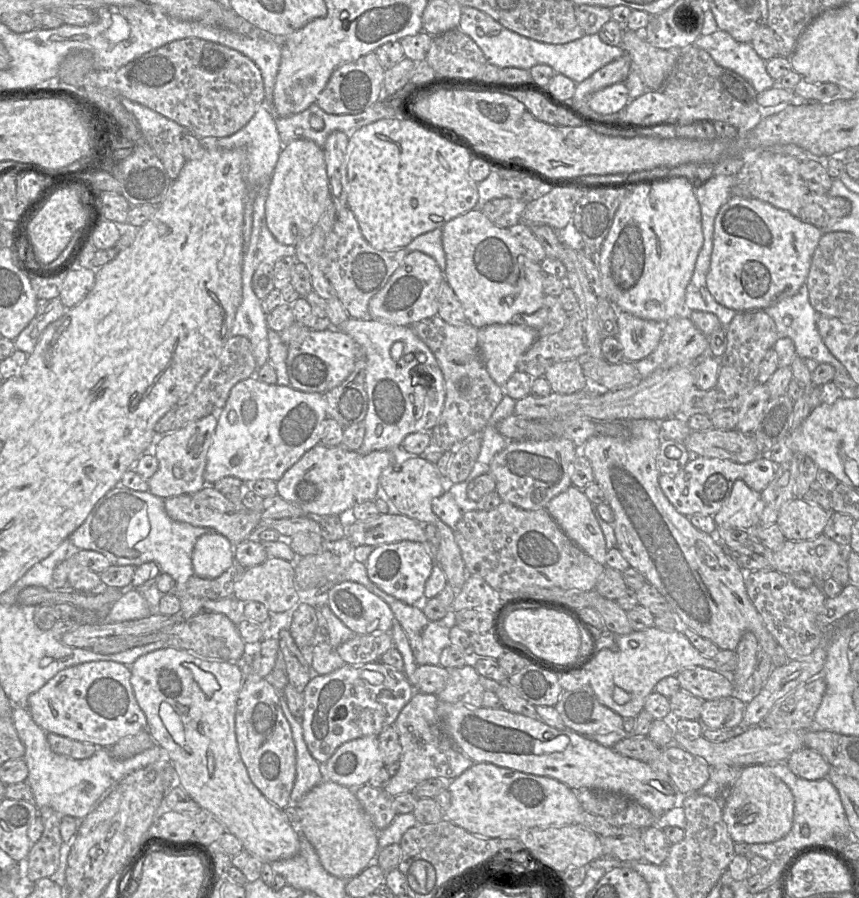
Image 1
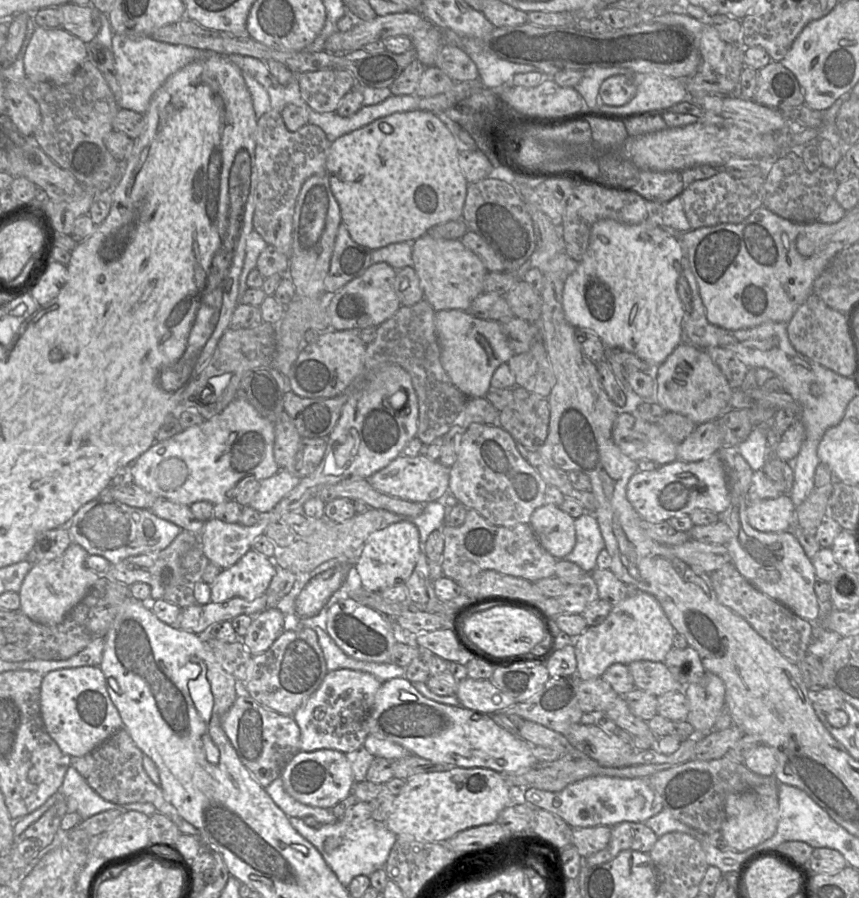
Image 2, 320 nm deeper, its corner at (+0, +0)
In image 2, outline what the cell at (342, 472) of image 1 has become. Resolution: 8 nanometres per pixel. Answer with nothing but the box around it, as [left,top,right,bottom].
[249,469,300,513]

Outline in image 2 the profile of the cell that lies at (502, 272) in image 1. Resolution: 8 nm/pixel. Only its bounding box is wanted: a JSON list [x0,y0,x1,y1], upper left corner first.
[412,233,488,311]

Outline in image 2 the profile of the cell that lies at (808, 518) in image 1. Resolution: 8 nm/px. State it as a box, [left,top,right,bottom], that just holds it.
[748,494,796,532]

